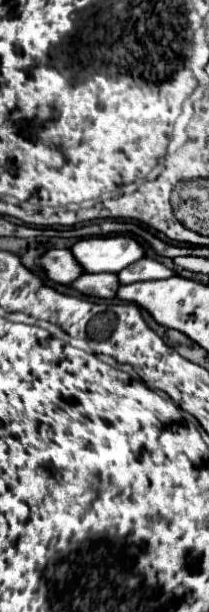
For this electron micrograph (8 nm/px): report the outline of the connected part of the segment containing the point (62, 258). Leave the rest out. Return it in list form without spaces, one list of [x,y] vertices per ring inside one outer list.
[[[52,249],[42,255],[40,263],[46,269],[48,279],[52,279],[56,283],[70,285],[78,277],[84,275],[84,269],[80,269],[80,265],[76,265],[76,261],[72,261],[72,253],[68,253],[68,249]]]

